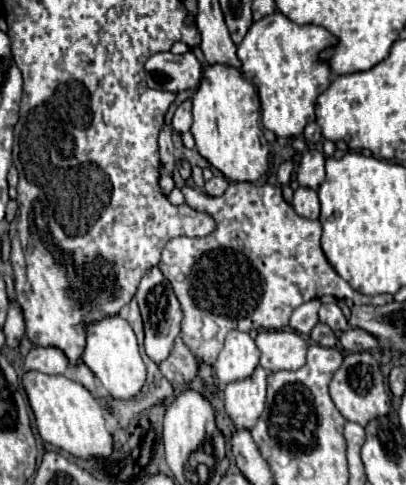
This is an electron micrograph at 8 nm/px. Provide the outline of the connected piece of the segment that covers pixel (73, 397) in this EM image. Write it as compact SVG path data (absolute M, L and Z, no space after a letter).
M40 372L24 374L24 388L36 418L36 428L42 440L58 446L80 460L110 456L114 452L112 434L106 428L104 408L100 402L78 382L66 376L48 376Z

